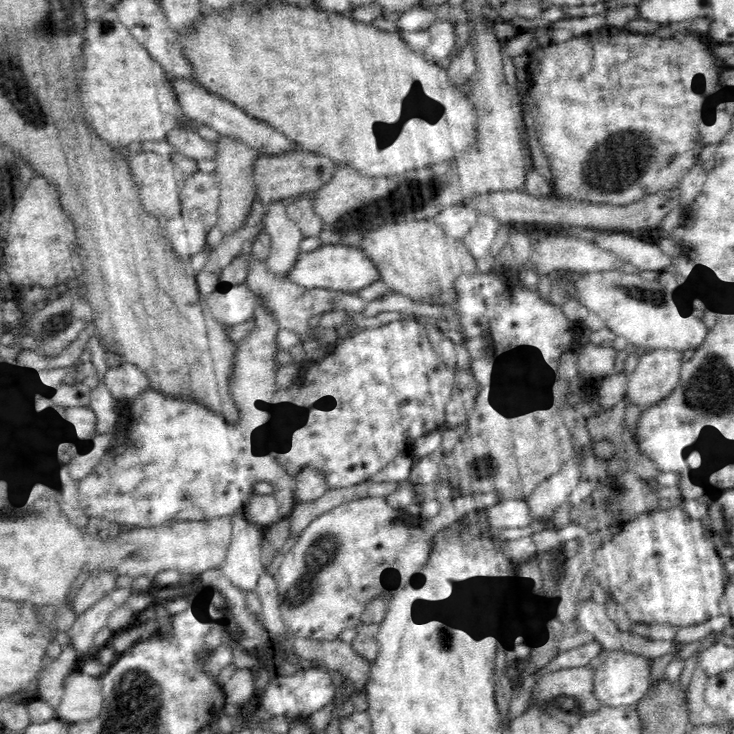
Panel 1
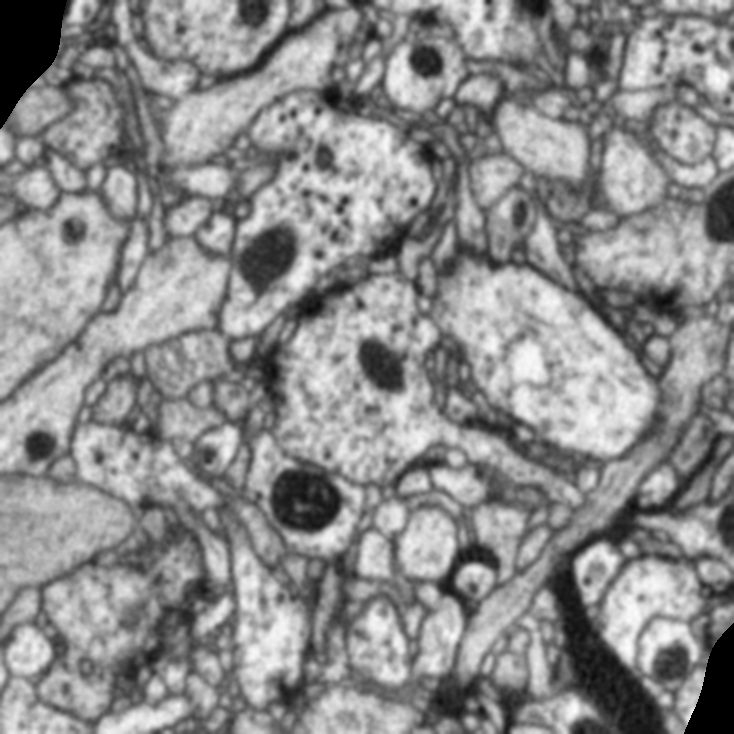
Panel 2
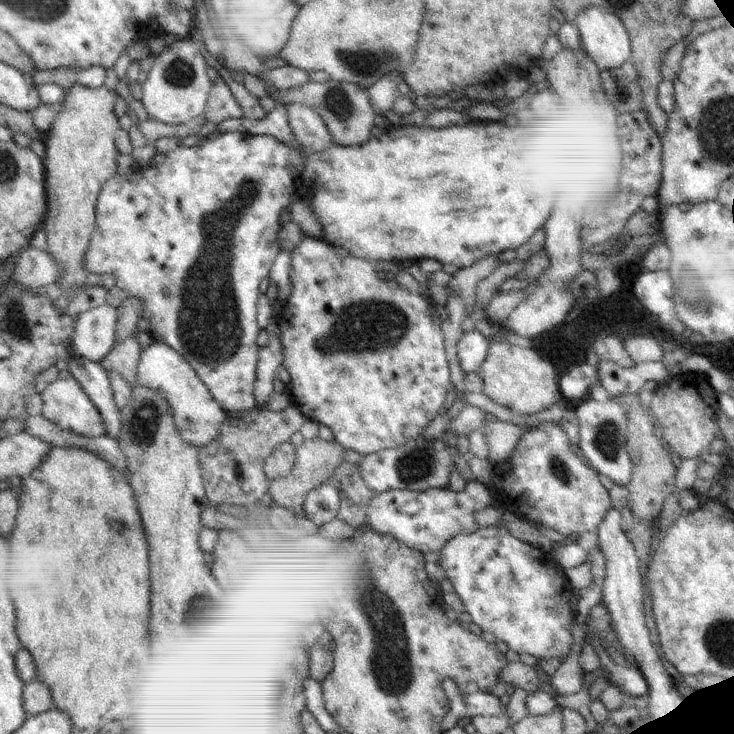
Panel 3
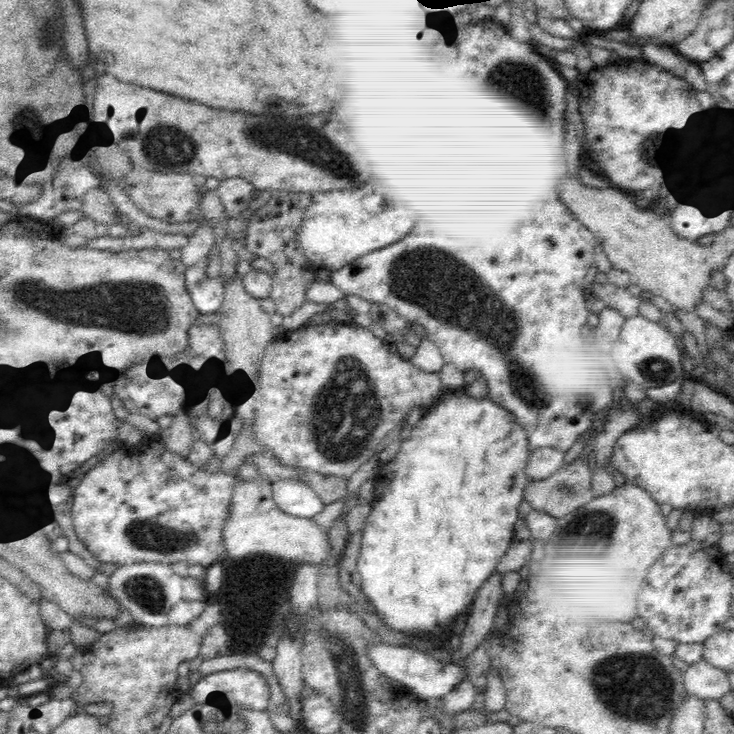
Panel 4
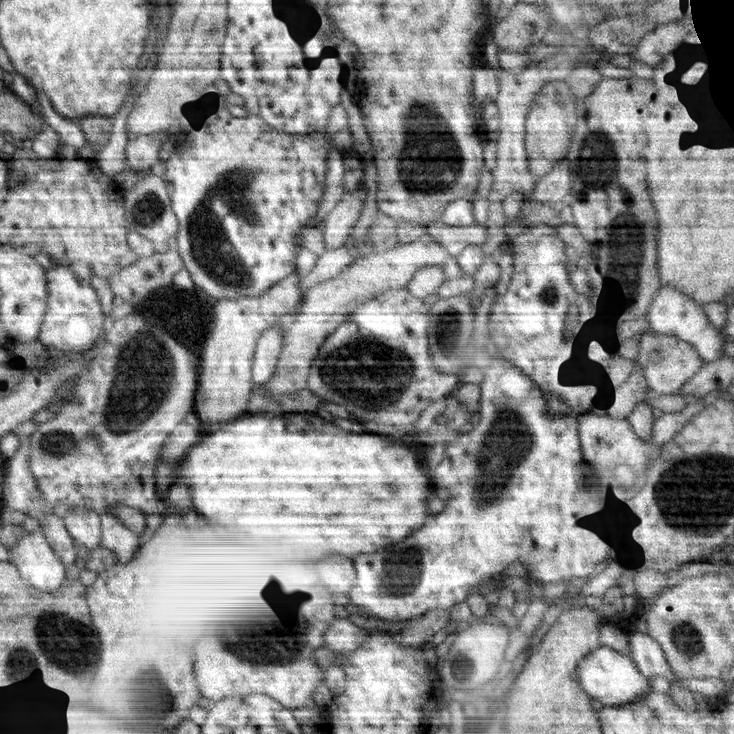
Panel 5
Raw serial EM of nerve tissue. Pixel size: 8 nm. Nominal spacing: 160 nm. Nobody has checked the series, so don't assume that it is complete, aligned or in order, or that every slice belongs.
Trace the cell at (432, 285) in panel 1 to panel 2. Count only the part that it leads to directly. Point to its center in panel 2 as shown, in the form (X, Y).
(181, 287)

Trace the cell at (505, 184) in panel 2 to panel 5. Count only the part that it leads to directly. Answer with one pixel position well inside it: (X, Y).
(337, 573)

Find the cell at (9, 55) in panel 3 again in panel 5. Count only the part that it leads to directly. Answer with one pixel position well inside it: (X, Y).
(545, 702)

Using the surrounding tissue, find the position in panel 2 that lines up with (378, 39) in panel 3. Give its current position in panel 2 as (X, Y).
(593, 190)

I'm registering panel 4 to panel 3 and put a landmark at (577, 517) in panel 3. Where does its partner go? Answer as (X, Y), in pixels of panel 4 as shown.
(83, 526)

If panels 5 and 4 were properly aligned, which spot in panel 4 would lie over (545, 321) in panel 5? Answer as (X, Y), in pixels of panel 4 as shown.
(327, 221)

